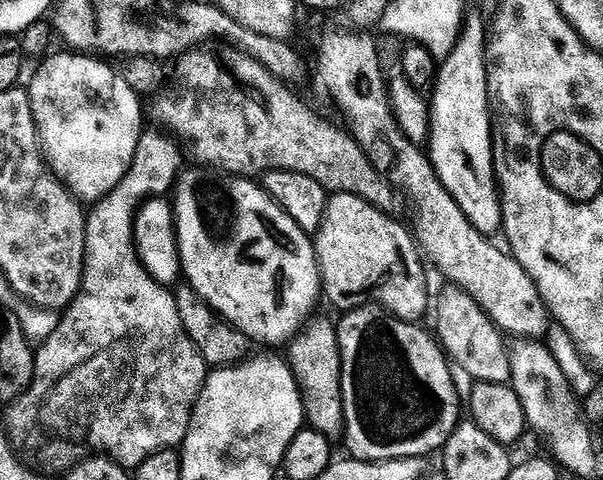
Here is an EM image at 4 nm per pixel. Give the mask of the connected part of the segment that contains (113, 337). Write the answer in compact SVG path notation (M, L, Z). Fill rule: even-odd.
M146 131L137 142L135 158L127 174L107 195L96 201L92 205L93 212L91 208L88 213L81 289L69 307L60 313L54 332L40 341L35 352L32 384L20 397L22 402L33 398L33 408L37 408L41 396L61 380L61 396L65 396L65 404L73 404L73 408L65 408L65 416L69 416L69 412L73 412L73 420L81 416L85 424L73 424L73 428L89 432L89 436L93 436L93 440L89 440L93 453L100 453L102 448L105 451L102 453L108 454L117 464L122 460L144 460L152 452L181 446L193 417L193 405L201 396L207 375L204 358L183 330L176 295L166 285L158 284L142 266L133 238L141 205L146 200L172 193L174 188L173 152L157 133Z

